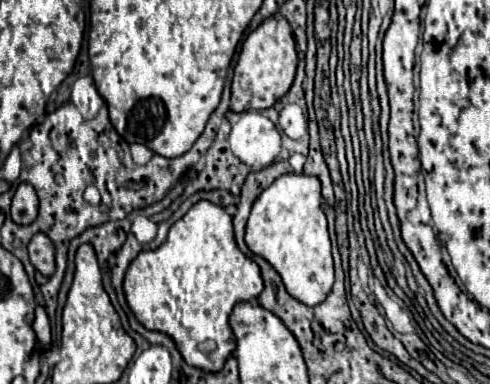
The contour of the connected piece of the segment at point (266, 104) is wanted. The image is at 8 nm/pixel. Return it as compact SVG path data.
M275 18L265 20L243 42L243 50L239 54L231 86L231 110L245 112L245 110L271 108L281 96L289 92L295 78L295 70L297 70L297 50L289 22Z

